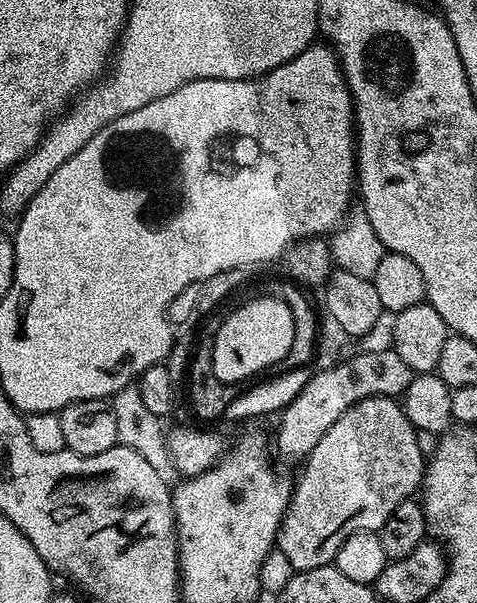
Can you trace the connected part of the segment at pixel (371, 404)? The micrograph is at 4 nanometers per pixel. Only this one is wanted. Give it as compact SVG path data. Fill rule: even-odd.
M364 398L347 408L347 412L327 428L319 444L315 444L300 467L301 475L295 478L293 495L281 521L281 530L277 533L279 554L281 550L294 571L330 565L339 548L343 548L343 540L347 540L347 536L364 530L380 531L387 516L391 516L403 500L418 493L421 479L425 477L427 458L424 453L421 455L417 438L418 431L413 429L402 403L392 398Z

